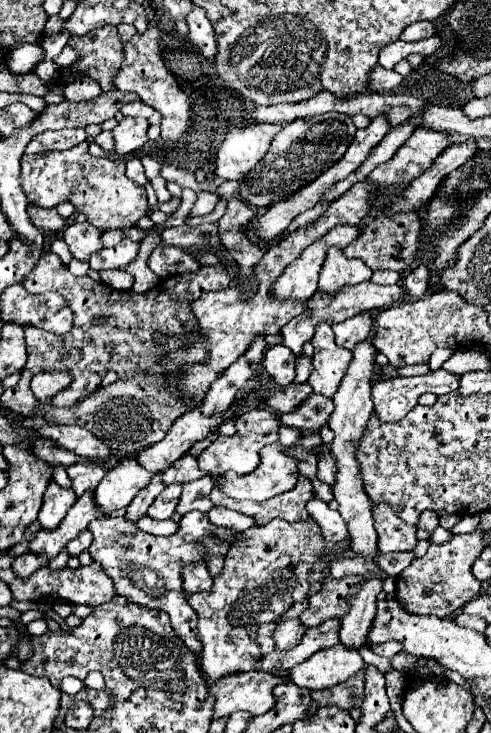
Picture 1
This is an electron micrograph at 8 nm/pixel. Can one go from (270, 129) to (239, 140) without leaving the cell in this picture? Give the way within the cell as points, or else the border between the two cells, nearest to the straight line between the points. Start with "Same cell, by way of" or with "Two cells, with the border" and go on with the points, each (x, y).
Same cell, by way of (255, 138)

